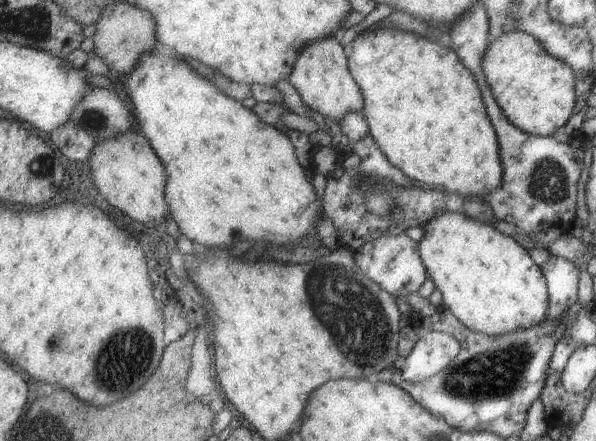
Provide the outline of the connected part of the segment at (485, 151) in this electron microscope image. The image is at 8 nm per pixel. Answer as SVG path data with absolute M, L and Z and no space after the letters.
M373 23L370 27L362 30L350 42L350 48L351 51L346 58L346 63L362 96L361 111L368 126L368 133L373 137L381 152L391 164L402 170L405 176L408 176L413 183L422 188L439 189L463 196L477 195L483 198L492 188L497 188L501 184L502 164L499 158L499 147L493 125L487 116L474 74L459 60L453 50L447 47L445 43L439 43L412 32L405 32L400 28L392 27L385 23Z

